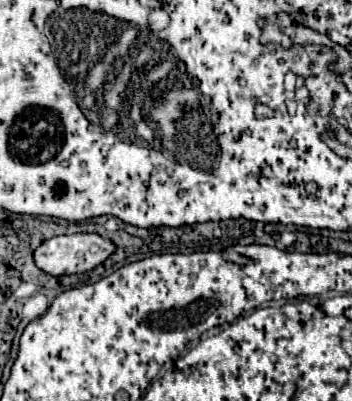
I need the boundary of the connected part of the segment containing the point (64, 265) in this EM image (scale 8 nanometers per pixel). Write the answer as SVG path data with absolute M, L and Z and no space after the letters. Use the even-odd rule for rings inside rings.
M98 234L54 236L36 248L34 262L42 272L60 277L88 272L102 264L112 252L114 244Z

